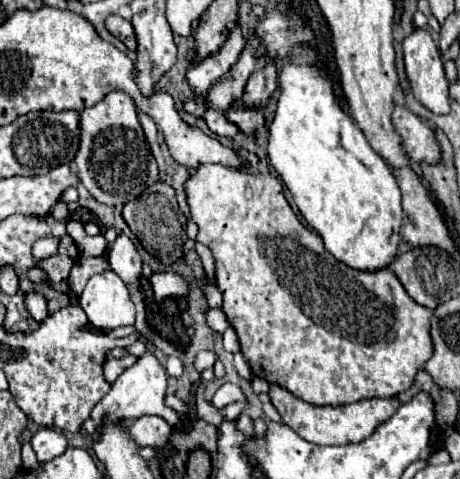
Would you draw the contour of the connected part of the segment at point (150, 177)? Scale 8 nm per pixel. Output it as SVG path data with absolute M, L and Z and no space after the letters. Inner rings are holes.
M122 89L108 91L96 105L80 113L80 147L74 165L90 195L112 207L138 199L144 189L158 181L158 165L136 117L136 105Z

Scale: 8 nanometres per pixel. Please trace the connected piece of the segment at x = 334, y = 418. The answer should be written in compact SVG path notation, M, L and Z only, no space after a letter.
M272 383L270 385L270 399L276 411L282 417L282 423L286 423L290 429L294 429L302 439L316 443L316 445L344 445L344 443L358 443L366 439L368 435L374 433L374 429L390 419L396 409L400 407L396 397L386 397L386 399L362 399L350 405L338 405L338 407L316 407L310 405L296 395L292 395L288 389Z

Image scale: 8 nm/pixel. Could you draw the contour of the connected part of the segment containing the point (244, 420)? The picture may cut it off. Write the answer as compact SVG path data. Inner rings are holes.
M244 413L236 419L236 429L238 429L242 435L246 435L246 437L252 437L252 435L254 435L254 423L252 423L252 419L250 419L248 415L244 415Z

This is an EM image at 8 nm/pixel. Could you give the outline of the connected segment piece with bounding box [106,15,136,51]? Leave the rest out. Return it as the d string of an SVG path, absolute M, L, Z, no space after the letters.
M110 15L110 19L106 19L106 29L116 35L130 51L136 49L136 35L132 29L132 23L122 19L120 15Z

